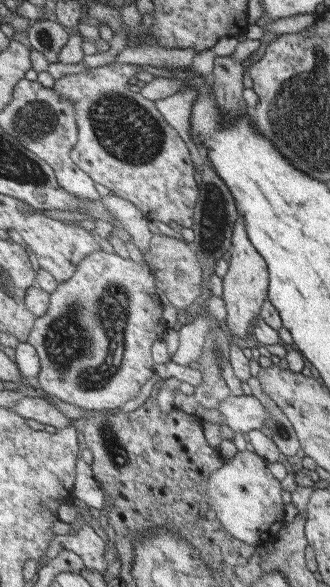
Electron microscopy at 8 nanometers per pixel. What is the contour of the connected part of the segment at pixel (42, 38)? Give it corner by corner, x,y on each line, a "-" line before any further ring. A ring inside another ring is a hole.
50,20
33,21
28,31
30,46
43,54
49,63
59,61
60,53
68,44
69,37
60,22

